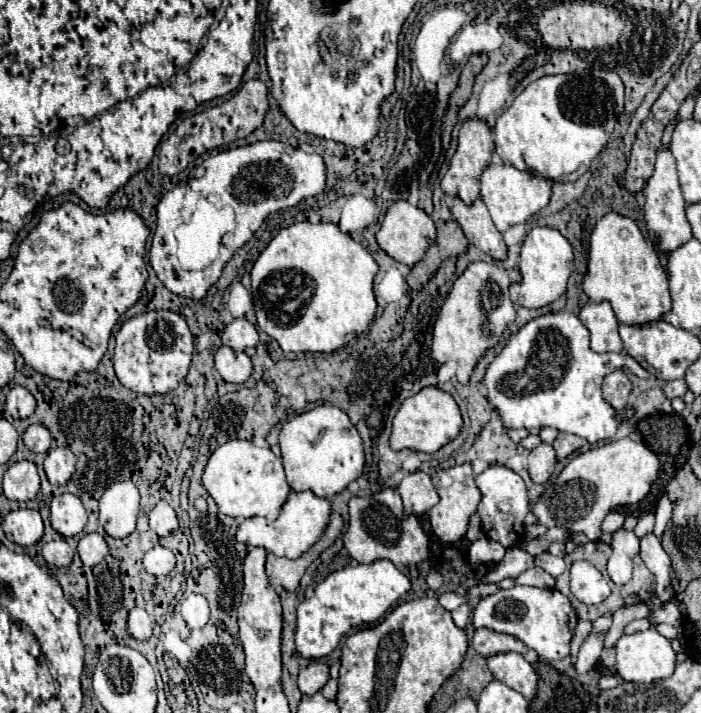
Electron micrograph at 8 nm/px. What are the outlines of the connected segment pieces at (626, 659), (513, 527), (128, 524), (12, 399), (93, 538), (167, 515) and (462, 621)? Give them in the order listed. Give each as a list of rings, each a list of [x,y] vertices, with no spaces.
[[[648,628],[636,634],[624,634],[616,644],[616,670],[626,682],[648,684],[668,678],[676,668],[676,652],[668,638],[664,638],[658,630]]]
[[[494,464],[486,472],[476,476],[476,486],[482,492],[482,502],[478,504],[478,516],[482,520],[484,534],[490,540],[500,542],[504,548],[512,548],[520,544],[524,540],[524,518],[530,512],[524,480],[510,468]]]
[[[116,482],[100,498],[100,526],[112,538],[126,538],[134,532],[138,520],[140,494],[130,482]]]
[[[22,386],[10,388],[10,392],[6,396],[6,412],[14,420],[16,418],[28,418],[30,414],[34,414],[34,410],[36,410],[36,400],[26,388],[22,388]]]
[[[96,532],[86,534],[80,544],[78,544],[78,556],[86,566],[96,566],[100,564],[108,554],[108,546],[104,542],[104,538]]]
[[[164,500],[156,504],[156,508],[150,512],[150,528],[158,534],[158,536],[168,536],[174,530],[178,530],[178,518],[176,512],[170,504],[166,504]]]
[[[462,604],[462,606],[456,608],[456,610],[452,610],[452,620],[454,620],[454,624],[460,626],[460,628],[466,626],[468,616],[470,616],[470,606],[466,606],[466,604]]]

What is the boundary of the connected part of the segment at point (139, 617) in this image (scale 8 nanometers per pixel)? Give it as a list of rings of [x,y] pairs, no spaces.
[[[134,608],[128,616],[130,636],[144,642],[144,640],[150,640],[152,630],[154,630],[154,618],[144,608]]]

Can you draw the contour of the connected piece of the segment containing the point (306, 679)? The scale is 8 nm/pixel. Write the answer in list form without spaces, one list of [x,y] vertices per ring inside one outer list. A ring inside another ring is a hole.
[[[312,660],[298,676],[298,686],[302,694],[316,694],[330,680],[329,666],[320,660]]]

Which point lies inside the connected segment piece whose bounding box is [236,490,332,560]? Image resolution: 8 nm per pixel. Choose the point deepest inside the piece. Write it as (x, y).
(304, 517)

